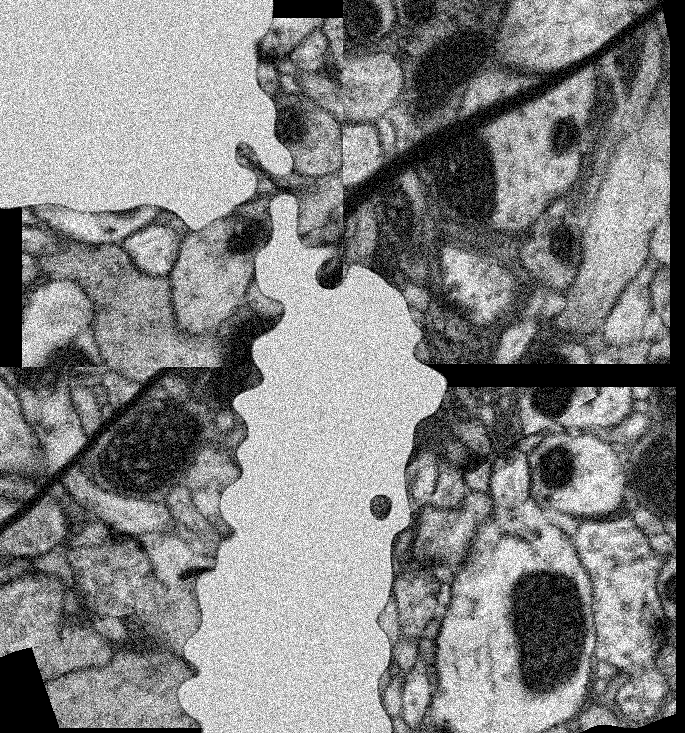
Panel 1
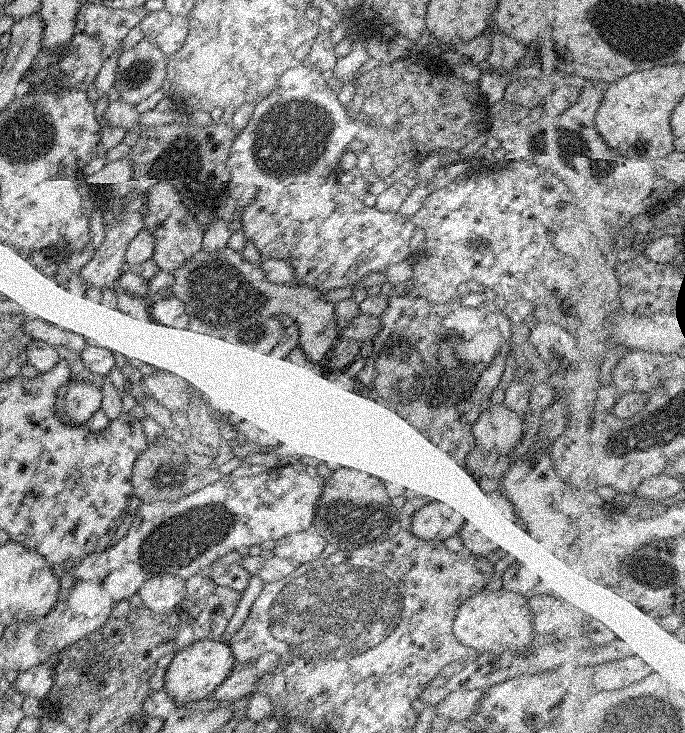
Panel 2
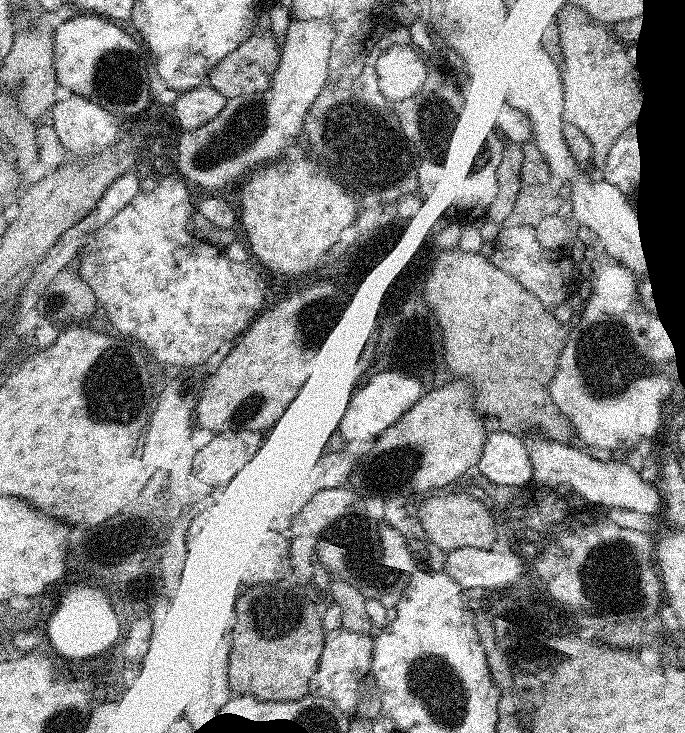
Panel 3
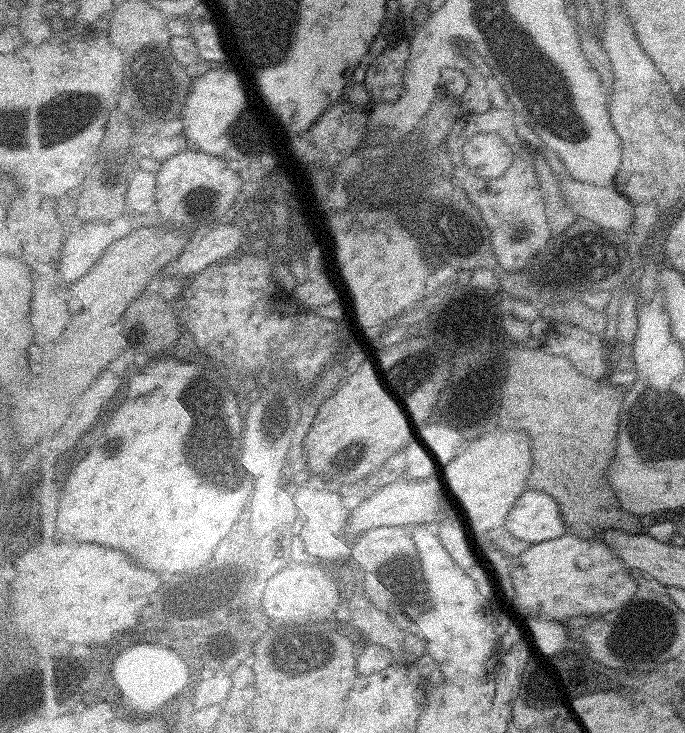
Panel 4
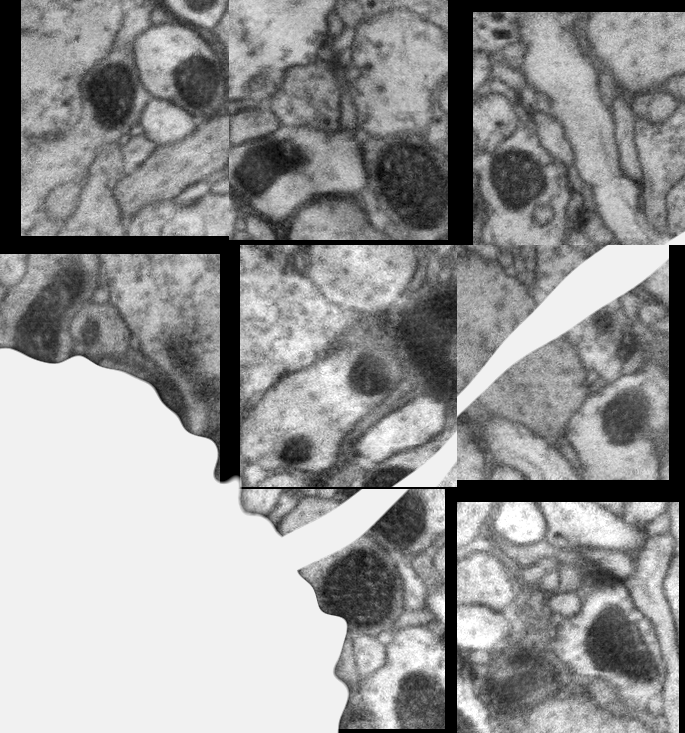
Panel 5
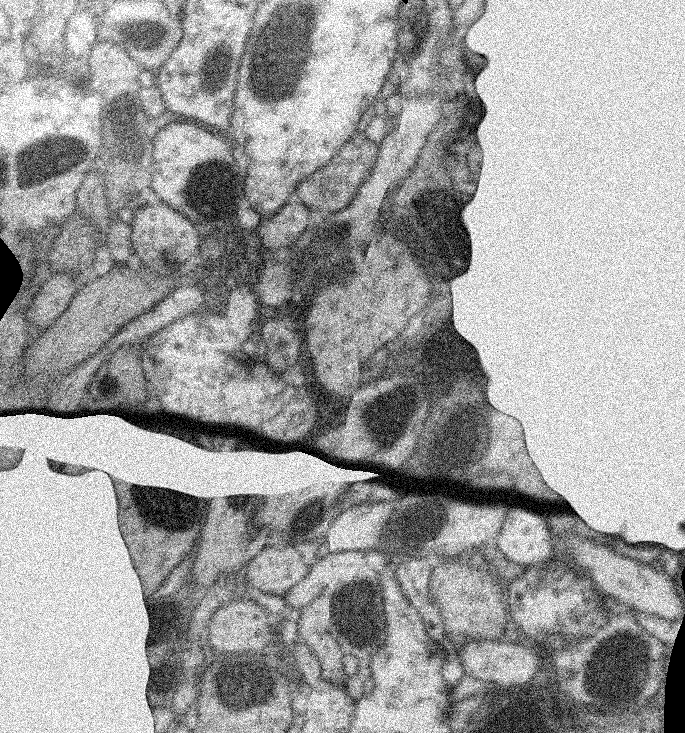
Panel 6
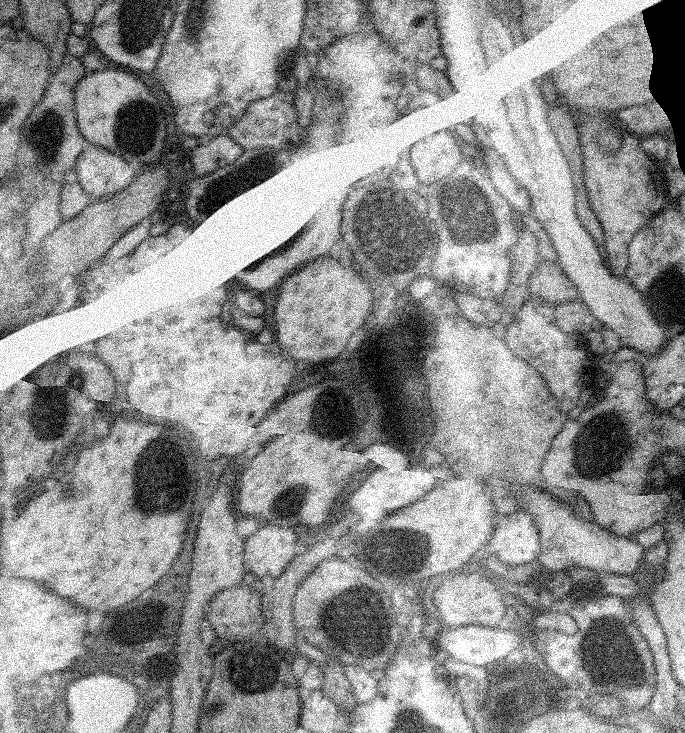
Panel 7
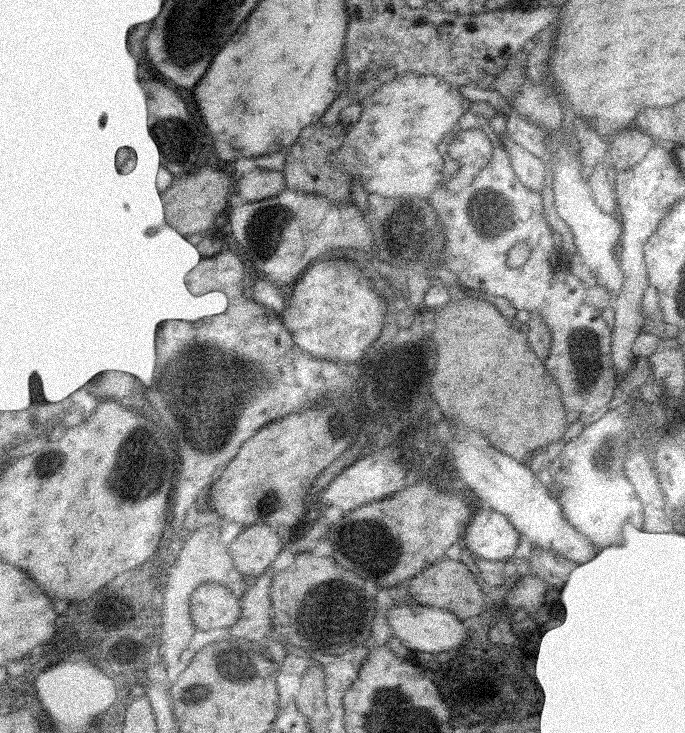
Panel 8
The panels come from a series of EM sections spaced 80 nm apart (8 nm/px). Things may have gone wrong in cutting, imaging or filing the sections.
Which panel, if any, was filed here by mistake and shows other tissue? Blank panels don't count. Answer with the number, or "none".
2

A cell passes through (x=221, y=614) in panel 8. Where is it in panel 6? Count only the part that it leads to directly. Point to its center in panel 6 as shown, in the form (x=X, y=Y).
(x=243, y=626)

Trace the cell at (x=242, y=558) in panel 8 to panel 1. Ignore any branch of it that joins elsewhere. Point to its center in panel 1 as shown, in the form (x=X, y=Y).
(x=352, y=155)

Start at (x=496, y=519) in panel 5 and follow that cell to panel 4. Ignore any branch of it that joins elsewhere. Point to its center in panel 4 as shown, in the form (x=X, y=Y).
(x=537, y=517)

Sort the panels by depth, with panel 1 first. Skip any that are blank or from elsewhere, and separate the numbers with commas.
1, 4, 6, 3, 7, 5, 8

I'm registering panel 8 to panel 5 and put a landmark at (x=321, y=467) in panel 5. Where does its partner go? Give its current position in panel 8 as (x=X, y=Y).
(x=297, y=515)

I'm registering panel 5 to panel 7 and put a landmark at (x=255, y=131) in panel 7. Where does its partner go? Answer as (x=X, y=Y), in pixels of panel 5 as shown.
(x=295, y=100)

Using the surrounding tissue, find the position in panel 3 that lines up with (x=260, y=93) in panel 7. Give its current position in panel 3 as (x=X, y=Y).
(x=236, y=41)

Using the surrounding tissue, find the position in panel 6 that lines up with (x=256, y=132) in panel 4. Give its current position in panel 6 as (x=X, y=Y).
(x=217, y=194)

